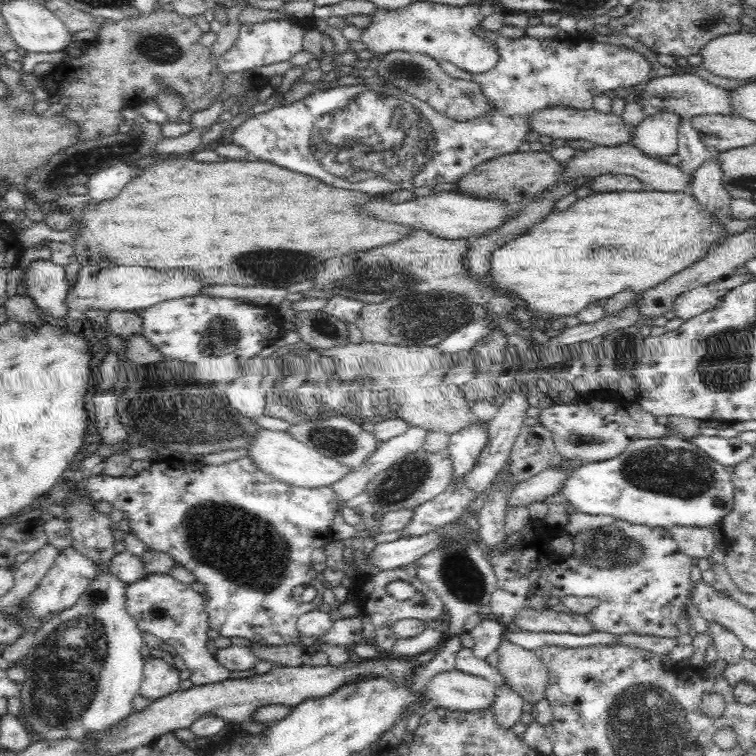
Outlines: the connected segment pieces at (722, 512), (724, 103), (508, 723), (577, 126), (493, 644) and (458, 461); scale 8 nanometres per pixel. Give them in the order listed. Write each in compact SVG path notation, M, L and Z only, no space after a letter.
M670 436L664 438L640 438L626 446L622 454L618 454L616 458L610 458L610 460L602 462L582 463L568 473L568 476L564 479L560 494L574 507L574 511L591 514L592 516L614 516L614 518L629 522L630 524L662 527L666 530L673 526L713 526L715 528L722 521L721 518L724 518L733 507L733 484L730 473L724 469L724 466L712 460L706 453L702 452L697 446L690 444L687 440Z
M692 73L664 76L650 79L647 87L635 102L640 105L642 113L650 117L657 113L674 113L680 119L692 119L702 115L731 115L732 103L730 92L714 86Z
M500 685L494 689L496 692L492 705L494 722L504 729L510 729L512 725L520 721L525 701L508 685Z
M563 106L549 107L534 112L530 118L530 129L537 132L539 136L550 136L552 139L588 140L595 146L620 146L620 144L631 144L636 127L628 127L622 116L614 113L604 114L595 109L578 110Z
M491 616L482 617L482 621L468 632L474 641L474 648L471 649L474 656L478 660L486 660L492 652L499 649L507 629Z
M479 421L450 434L447 452L452 461L451 482L456 482L476 466L476 460L487 441L487 424Z

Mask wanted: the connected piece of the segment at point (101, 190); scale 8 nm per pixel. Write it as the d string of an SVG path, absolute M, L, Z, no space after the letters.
M117 162L110 168L99 170L88 180L88 196L92 202L104 202L120 194L120 190L132 180L135 166Z

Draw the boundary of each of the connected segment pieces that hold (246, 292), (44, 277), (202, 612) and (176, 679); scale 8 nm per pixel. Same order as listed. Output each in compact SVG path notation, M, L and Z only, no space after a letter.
M232 284L208 285L201 294L210 298L232 298L254 306L268 307L279 305L288 292L285 288L269 286L234 286Z
M38 259L24 271L27 296L32 297L37 308L54 318L64 318L70 311L65 303L69 285L64 267L50 259Z
M150 574L132 584L126 584L126 611L136 620L138 629L158 637L172 646L182 657L191 674L192 684L196 686L222 682L229 678L231 670L224 668L210 654L206 645L210 638L207 631L208 613L206 598L194 592L190 585L177 582L166 574Z
M147 658L143 666L139 695L158 701L180 691L180 670L160 658Z

